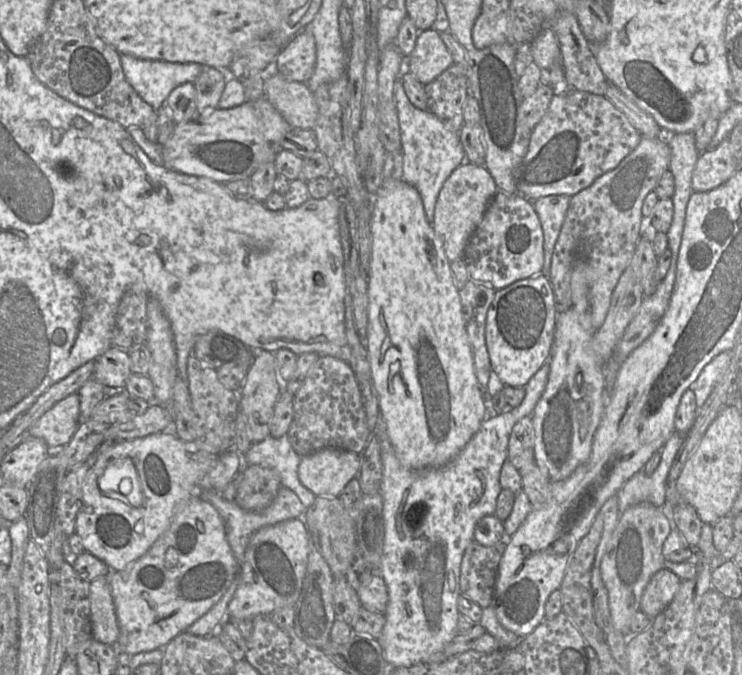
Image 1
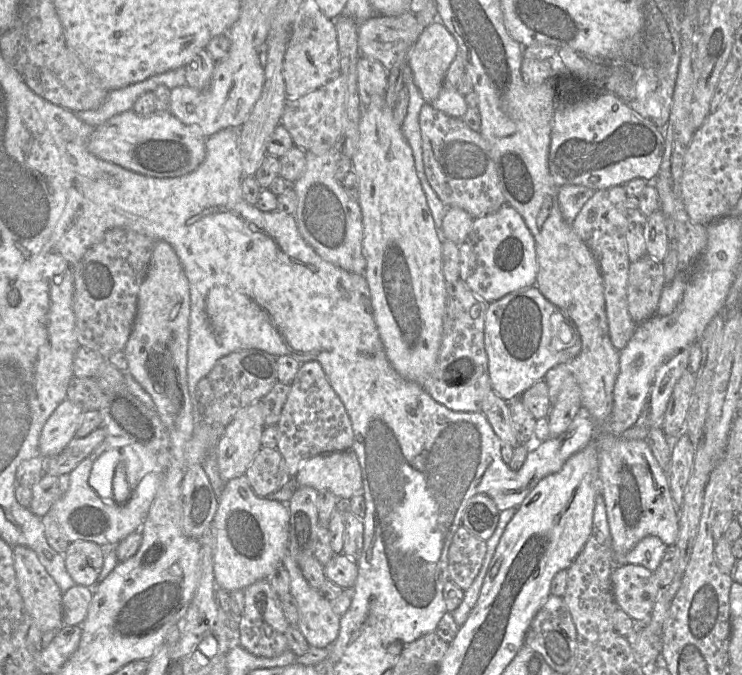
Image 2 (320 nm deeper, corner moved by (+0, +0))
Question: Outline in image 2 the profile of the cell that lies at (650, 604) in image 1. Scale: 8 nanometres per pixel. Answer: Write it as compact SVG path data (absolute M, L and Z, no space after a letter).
M616 565L611 574L615 601L637 626L647 623L661 586L653 571L642 565Z

